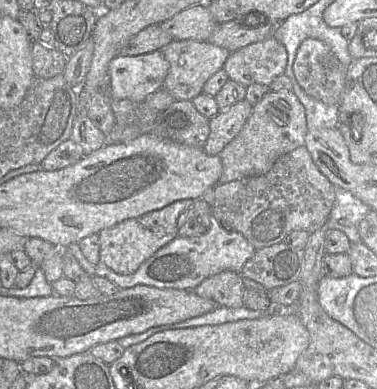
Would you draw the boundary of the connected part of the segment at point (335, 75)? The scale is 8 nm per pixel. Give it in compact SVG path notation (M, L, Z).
M313 38L301 42L293 64L303 91L328 105L340 105L347 71L329 46Z

